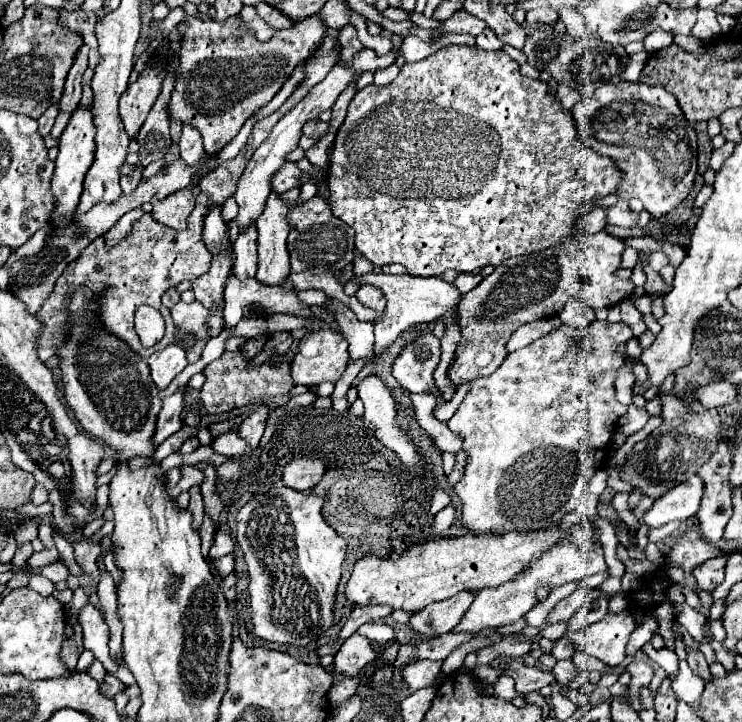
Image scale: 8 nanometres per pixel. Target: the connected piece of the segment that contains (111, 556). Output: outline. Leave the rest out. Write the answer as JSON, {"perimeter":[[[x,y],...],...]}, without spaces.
{"perimeter":[[[109,551],[109,553],[105,555],[105,571],[113,577],[115,585],[121,583],[121,569],[119,569],[117,563],[115,563],[115,551]]]}

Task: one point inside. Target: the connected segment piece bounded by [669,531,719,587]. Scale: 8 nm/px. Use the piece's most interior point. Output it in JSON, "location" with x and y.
{"location":[690,550]}

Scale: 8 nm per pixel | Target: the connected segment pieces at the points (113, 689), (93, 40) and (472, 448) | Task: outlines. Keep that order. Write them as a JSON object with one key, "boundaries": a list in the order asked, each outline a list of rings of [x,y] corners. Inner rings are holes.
{"boundaries":[[[[107,675],[105,677],[105,683],[101,685],[101,693],[105,697],[115,697],[121,689],[123,689],[123,683],[117,677],[113,677],[113,675]]],[[[57,9],[57,11],[59,11],[59,22],[71,31],[79,31],[83,35],[84,42],[89,43],[91,50],[98,46],[97,37],[95,37],[95,21],[97,21],[95,13],[65,11],[65,9]]],[[[593,321],[585,331],[569,327],[569,325],[559,325],[557,329],[553,329],[551,333],[539,337],[537,341],[533,341],[531,345],[527,345],[525,349],[517,349],[513,353],[509,353],[505,357],[505,361],[501,363],[501,367],[489,375],[489,377],[481,377],[477,381],[473,381],[471,391],[467,393],[467,397],[463,399],[461,407],[457,409],[457,413],[447,421],[447,427],[457,433],[463,439],[463,451],[469,455],[467,457],[467,467],[465,467],[465,475],[461,477],[461,481],[455,485],[457,497],[461,499],[461,517],[463,517],[463,525],[473,531],[473,533],[507,533],[507,531],[535,531],[535,529],[545,529],[549,527],[547,523],[557,523],[563,519],[565,513],[569,513],[575,505],[579,505],[581,497],[587,493],[587,483],[589,479],[603,467],[609,445],[611,445],[611,437],[617,429],[617,421],[621,415],[627,413],[627,407],[621,405],[615,399],[615,371],[623,365],[623,357],[617,355],[615,347],[621,345],[623,341],[627,341],[629,337],[633,337],[633,331],[625,325],[625,323],[609,323],[609,321]]]]}

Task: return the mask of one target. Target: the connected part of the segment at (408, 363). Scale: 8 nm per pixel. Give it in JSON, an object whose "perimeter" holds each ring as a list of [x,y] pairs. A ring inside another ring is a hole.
{"perimeter":[[[425,333],[415,343],[409,343],[395,359],[393,377],[407,391],[435,395],[437,407],[441,407],[445,405],[445,399],[441,397],[433,379],[433,371],[439,363],[439,357],[439,339],[435,339],[433,333]]]}

